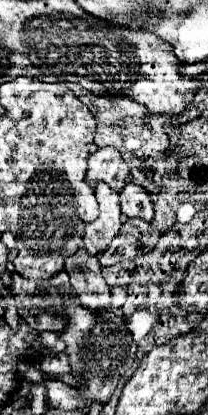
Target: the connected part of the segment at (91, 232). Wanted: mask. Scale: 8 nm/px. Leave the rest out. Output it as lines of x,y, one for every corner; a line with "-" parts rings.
98,183
96,199
100,205
100,217
88,223
84,229
84,245
86,245
86,251
92,255
108,249
110,239
120,231
120,225
122,225
118,193
110,189
106,183

